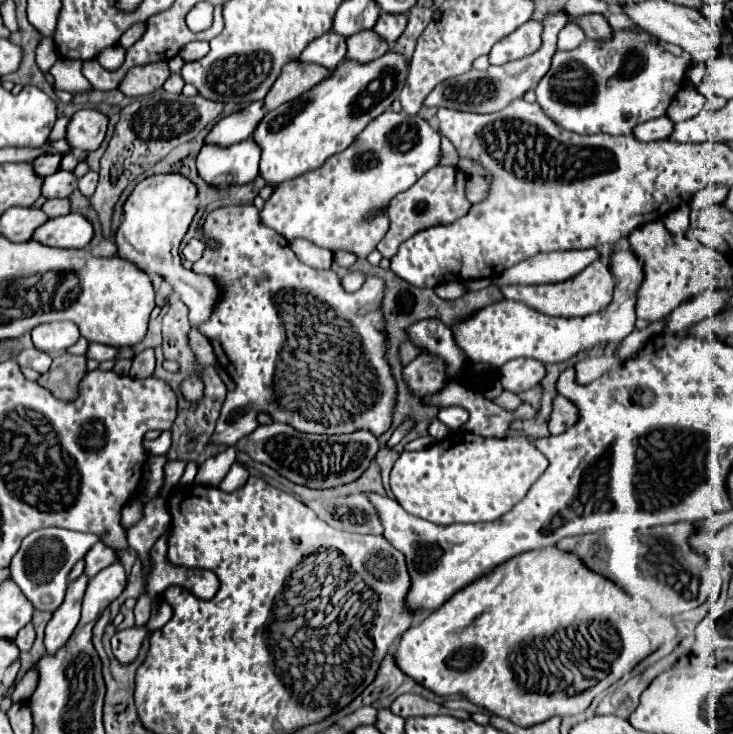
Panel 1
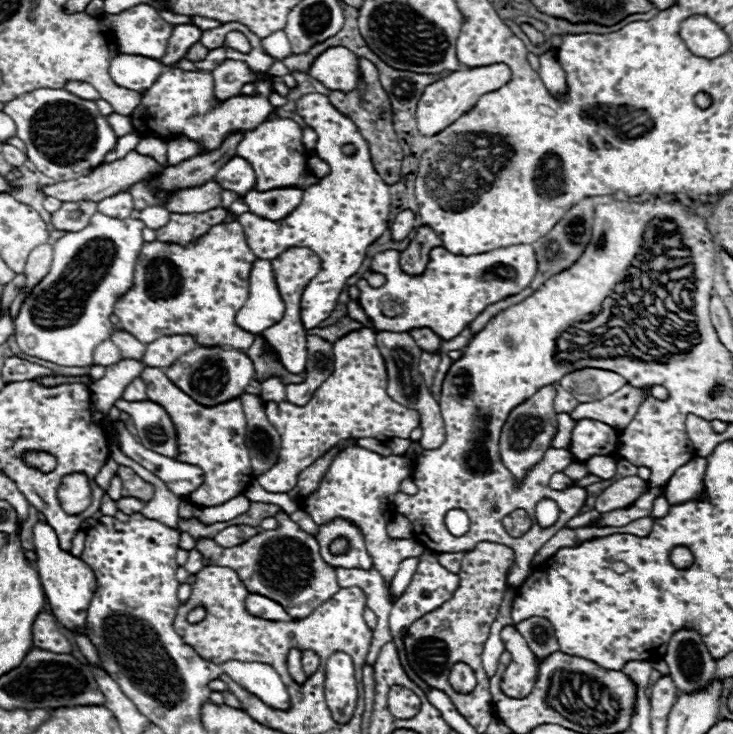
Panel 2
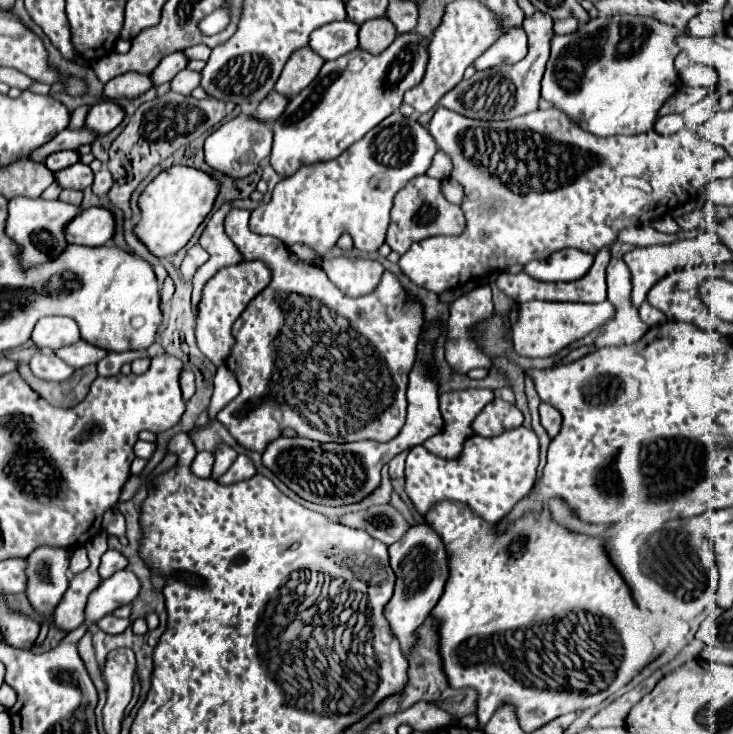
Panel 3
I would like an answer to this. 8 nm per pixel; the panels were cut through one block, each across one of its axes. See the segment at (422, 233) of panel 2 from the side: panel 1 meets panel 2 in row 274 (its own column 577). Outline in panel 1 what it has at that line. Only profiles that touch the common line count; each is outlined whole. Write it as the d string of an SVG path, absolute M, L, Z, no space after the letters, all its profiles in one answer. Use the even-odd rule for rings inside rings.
M556 396L552 400L552 414L550 414L550 420L548 420L550 434L554 434L554 436L562 434L576 420L578 420L578 410L574 410L574 406L570 404L570 400L566 400L564 396Z

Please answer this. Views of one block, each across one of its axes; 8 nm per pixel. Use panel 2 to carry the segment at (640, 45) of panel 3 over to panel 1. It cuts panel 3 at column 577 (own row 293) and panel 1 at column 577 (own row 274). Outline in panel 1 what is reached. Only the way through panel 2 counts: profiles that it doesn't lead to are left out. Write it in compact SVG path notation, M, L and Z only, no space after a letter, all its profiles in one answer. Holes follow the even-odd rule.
M636 28L636 30L614 30L614 34L612 34L612 38L608 38L608 40L592 40L592 38L586 38L578 48L574 48L574 50L558 50L556 54L554 54L554 58L552 58L552 66L550 66L550 70L546 72L546 76L538 82L538 86L536 86L536 96L538 96L538 104L542 106L542 110L556 122L556 124L560 124L562 128L566 128L566 130L570 130L570 132L576 132L576 134L600 134L600 132L606 132L606 134L632 134L632 130L638 126L638 124L642 124L642 122L648 122L648 120L652 120L652 118L658 118L658 116L664 116L666 114L666 108L670 106L670 102L672 102L672 98L684 88L684 84L686 84L686 76L684 76L684 72L686 72L686 68L688 68L688 64L690 64L690 60L688 60L688 56L672 56L670 52L666 52L660 44L658 44L658 38L654 38L652 34L648 34L646 30L642 30L642 28Z

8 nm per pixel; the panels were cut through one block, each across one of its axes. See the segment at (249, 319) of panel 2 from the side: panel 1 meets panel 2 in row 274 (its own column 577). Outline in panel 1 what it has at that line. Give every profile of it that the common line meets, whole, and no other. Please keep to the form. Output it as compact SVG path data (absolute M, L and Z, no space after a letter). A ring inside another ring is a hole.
M570 250L570 252L546 252L532 256L530 260L522 260L514 268L508 268L496 284L550 284L564 282L576 274L580 274L588 264L592 264L600 254L592 250Z

